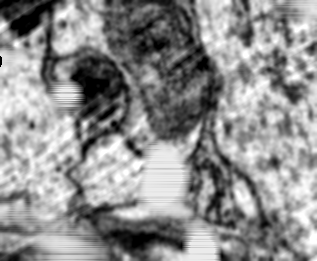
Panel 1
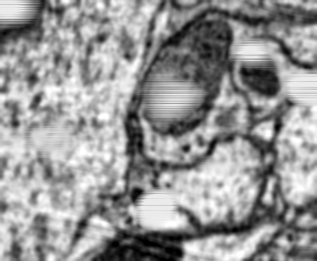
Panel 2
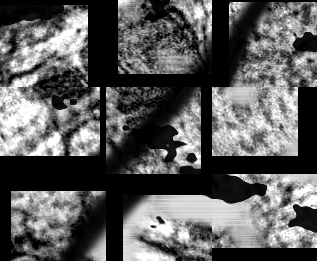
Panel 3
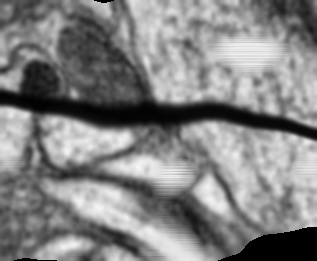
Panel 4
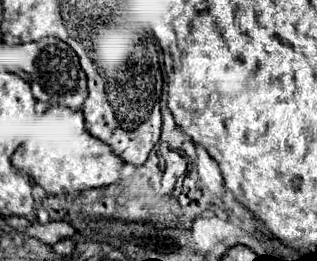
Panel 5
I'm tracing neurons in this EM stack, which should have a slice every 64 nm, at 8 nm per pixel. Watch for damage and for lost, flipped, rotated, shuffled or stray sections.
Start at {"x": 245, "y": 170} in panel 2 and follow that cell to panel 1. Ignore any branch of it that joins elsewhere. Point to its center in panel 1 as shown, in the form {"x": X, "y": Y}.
{"x": 112, "y": 178}

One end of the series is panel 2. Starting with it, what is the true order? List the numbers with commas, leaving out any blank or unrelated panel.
2, 4, 3, 1, 5

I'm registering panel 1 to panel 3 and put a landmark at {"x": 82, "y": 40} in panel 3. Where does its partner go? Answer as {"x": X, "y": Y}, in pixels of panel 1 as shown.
{"x": 103, "y": 24}

